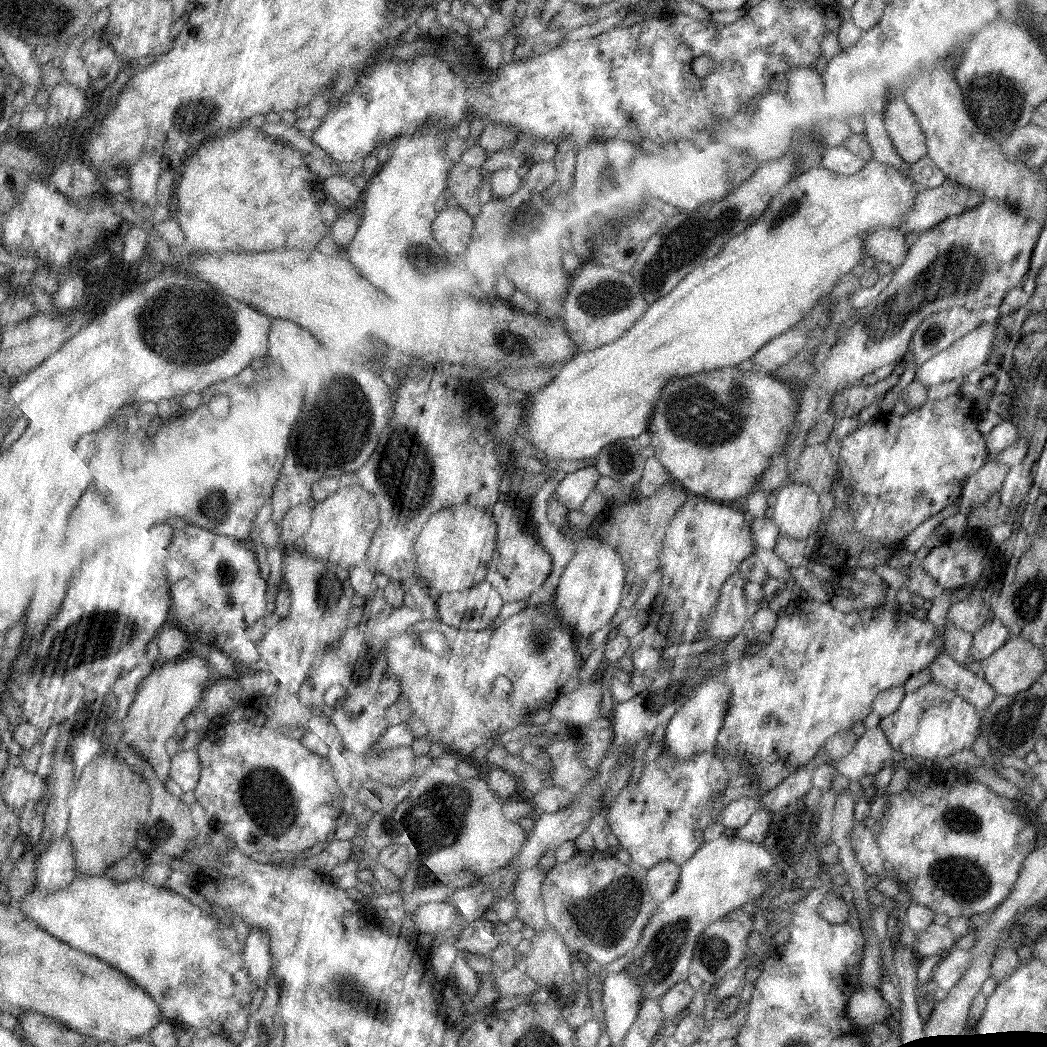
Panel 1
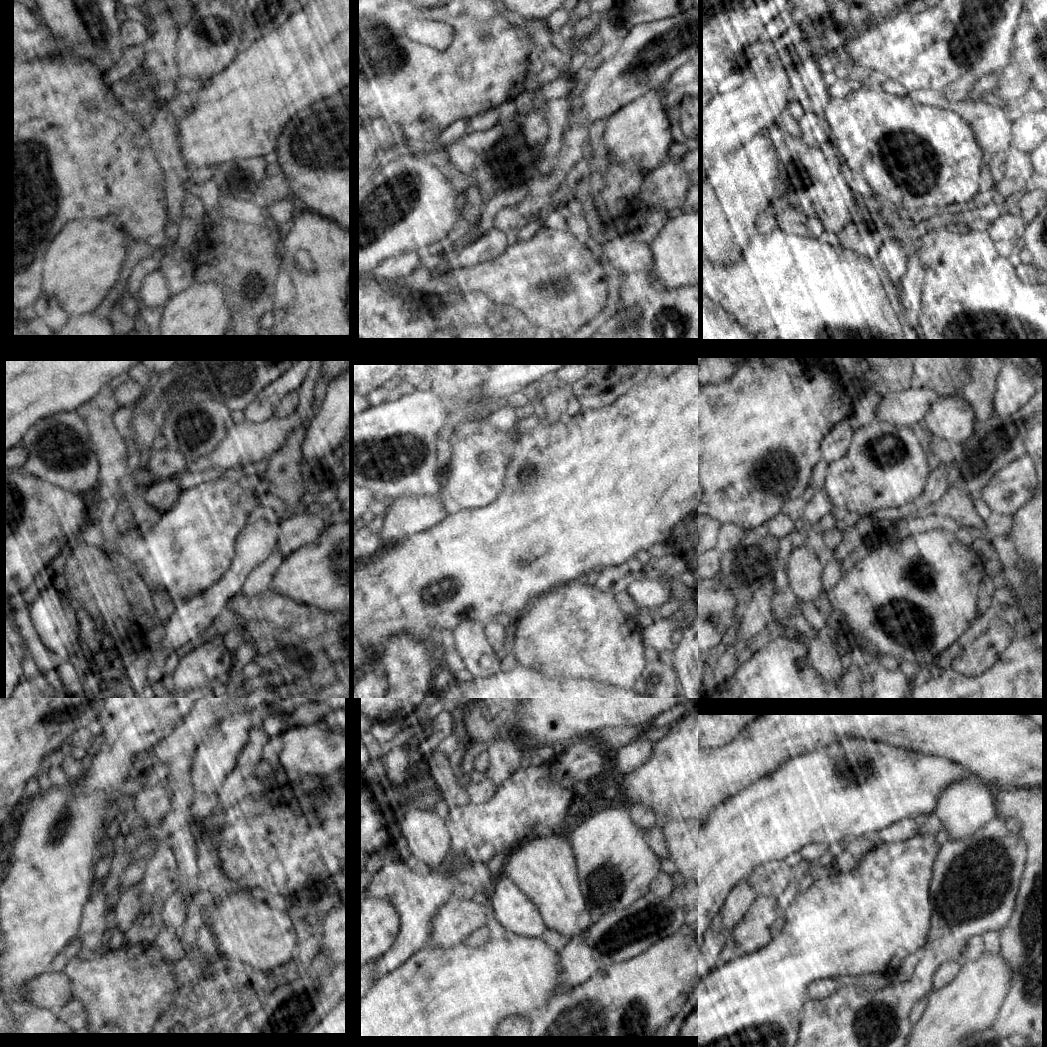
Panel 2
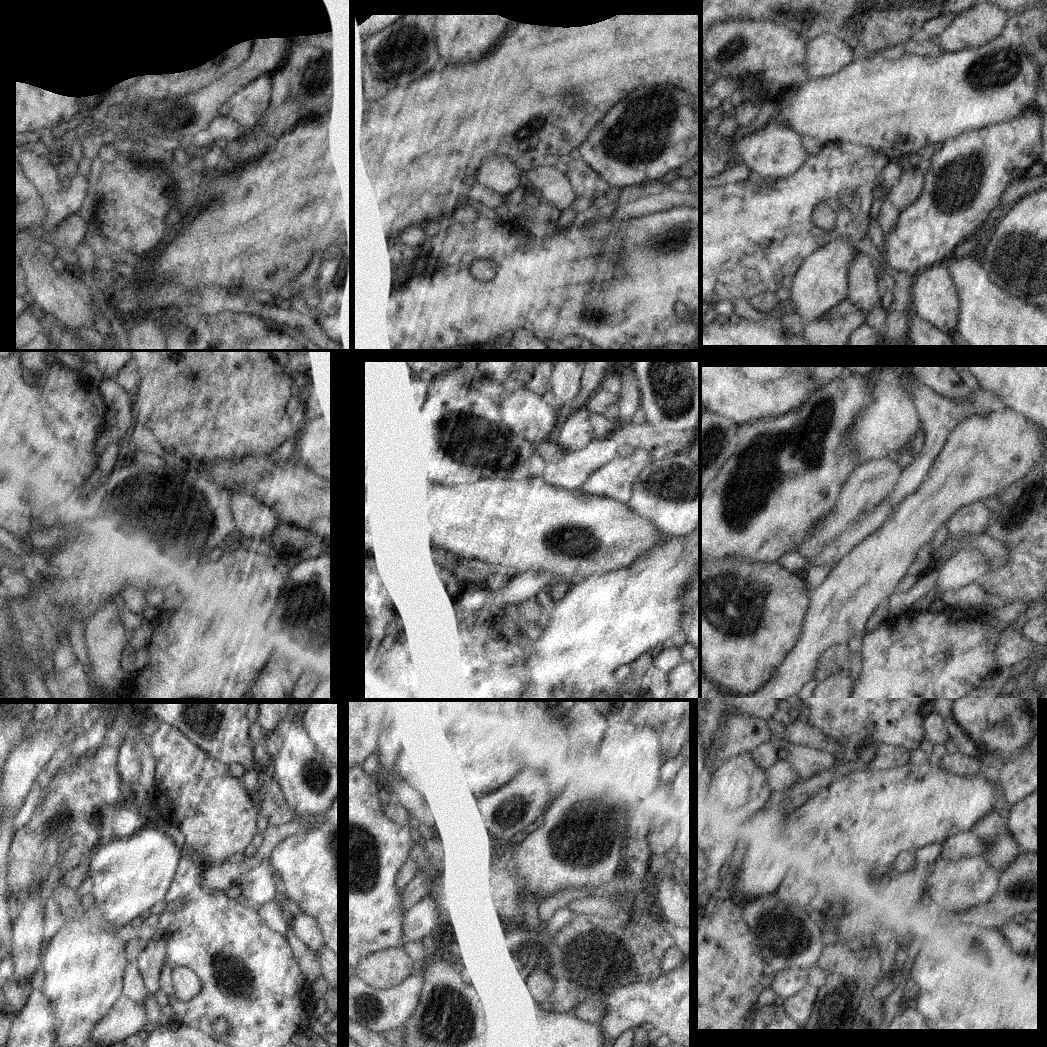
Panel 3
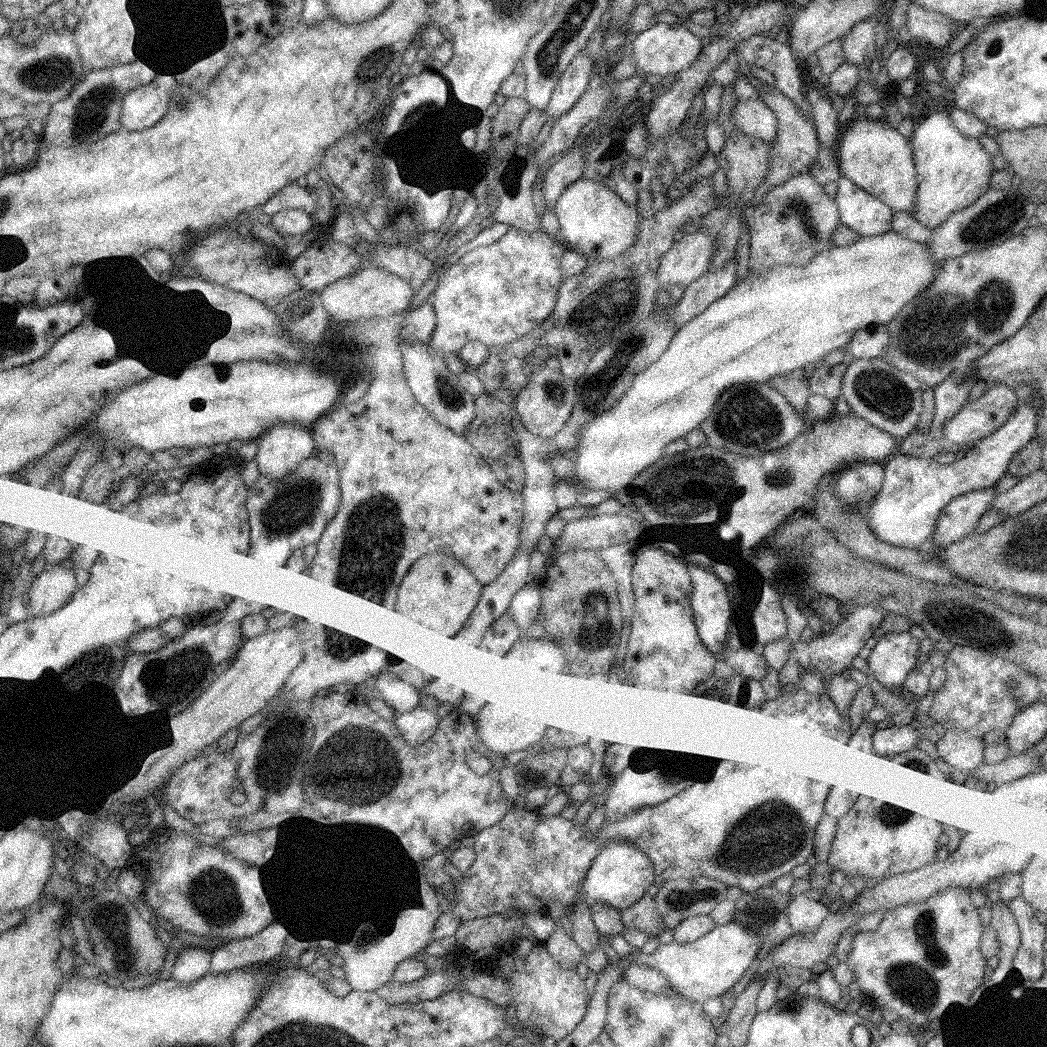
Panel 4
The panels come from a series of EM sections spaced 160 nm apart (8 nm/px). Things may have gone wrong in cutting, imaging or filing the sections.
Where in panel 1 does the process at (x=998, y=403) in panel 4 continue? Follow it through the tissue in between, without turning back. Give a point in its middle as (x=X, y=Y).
(x=958, y=360)

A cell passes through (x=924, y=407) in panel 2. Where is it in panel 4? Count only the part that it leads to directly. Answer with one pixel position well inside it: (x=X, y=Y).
(x=896, y=740)

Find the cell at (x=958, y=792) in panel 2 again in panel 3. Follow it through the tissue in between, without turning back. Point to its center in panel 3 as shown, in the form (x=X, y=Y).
(x=254, y=520)

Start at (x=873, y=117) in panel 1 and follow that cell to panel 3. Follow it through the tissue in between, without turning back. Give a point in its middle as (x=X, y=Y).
(x=936, y=371)

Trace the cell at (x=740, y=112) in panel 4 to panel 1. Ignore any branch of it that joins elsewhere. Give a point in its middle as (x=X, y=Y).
(x=805, y=87)

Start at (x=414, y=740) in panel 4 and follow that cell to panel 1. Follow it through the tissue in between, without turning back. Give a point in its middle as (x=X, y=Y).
(x=474, y=609)

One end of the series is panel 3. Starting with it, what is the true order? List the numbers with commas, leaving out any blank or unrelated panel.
3, 1, 2, 4

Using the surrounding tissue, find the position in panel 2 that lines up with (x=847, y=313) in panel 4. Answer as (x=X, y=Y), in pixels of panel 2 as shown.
(x=506, y=1010)

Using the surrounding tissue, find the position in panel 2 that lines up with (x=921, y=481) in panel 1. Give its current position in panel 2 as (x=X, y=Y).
(x=176, y=580)

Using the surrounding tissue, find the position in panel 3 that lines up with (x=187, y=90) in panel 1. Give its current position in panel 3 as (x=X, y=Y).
(x=192, y=279)

